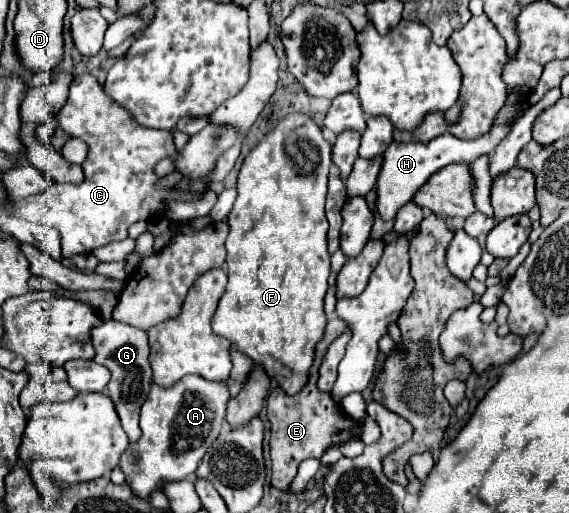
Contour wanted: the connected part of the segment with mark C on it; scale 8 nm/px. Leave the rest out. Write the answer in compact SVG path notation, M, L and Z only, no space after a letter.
M86 73L72 79L70 97L58 111L58 123L70 137L78 137L88 145L84 181L80 185L53 183L45 193L16 203L16 209L22 219L48 223L58 229L64 257L122 241L132 223L150 221L156 215L162 217L172 201L198 201L202 197L202 193L162 187L158 183L160 177L154 173L156 163L176 153L172 133L134 125L124 109L118 109L110 97L104 97L104 89L94 75Z

